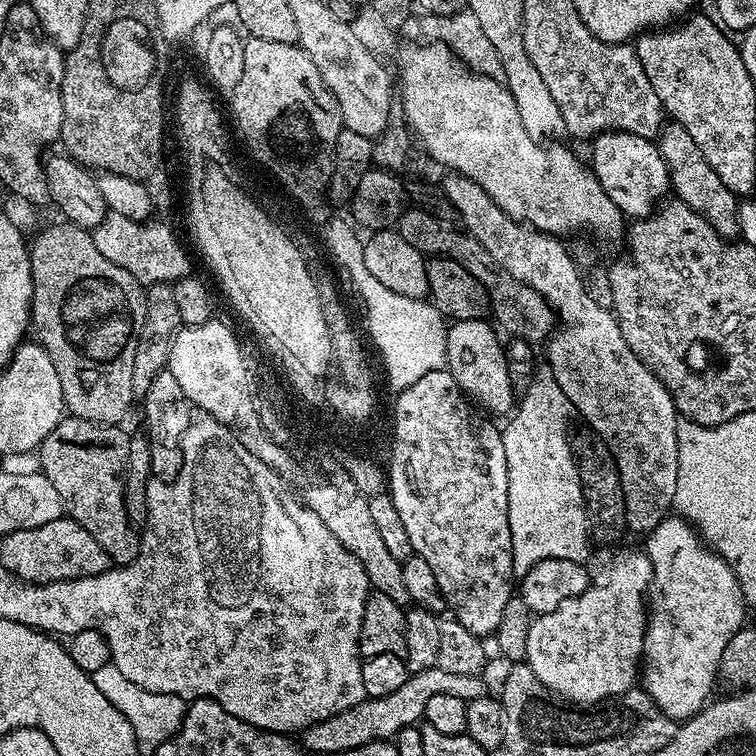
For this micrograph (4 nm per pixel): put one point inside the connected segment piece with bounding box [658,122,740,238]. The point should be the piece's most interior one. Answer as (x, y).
(692, 180)

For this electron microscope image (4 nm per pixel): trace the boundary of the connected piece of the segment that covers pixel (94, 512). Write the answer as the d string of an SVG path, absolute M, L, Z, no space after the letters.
M68 414L58 422L58 426L54 426L54 430L50 430L50 434L46 434L46 438L38 449L39 471L44 473L55 490L58 490L58 498L63 504L63 511L71 519L78 521L86 530L86 534L93 536L94 542L98 542L98 546L106 550L109 561L116 566L134 563L138 558L142 543L137 529L128 520L124 505L124 471L130 454L130 446L128 445L129 433L123 432L122 429L123 427L111 424L95 424Z

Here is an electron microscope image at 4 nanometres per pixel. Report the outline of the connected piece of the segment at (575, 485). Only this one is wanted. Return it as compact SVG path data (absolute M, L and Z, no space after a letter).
M540 374L511 413L512 421L502 428L508 467L512 567L520 574L550 558L587 561L590 525L568 436L568 412L570 405L558 382L550 374Z

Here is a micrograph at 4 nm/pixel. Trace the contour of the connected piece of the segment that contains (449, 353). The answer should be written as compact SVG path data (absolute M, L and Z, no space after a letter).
M485 319L459 320L455 321L450 327L452 328L446 336L446 358L444 357L444 362L446 370L451 374L455 382L458 383L460 391L481 409L486 408L488 411L496 414L505 413L507 415L511 413L516 402L516 394L509 382L509 370L506 366L504 354L505 347L502 342L500 344L495 332L492 330L493 325Z

